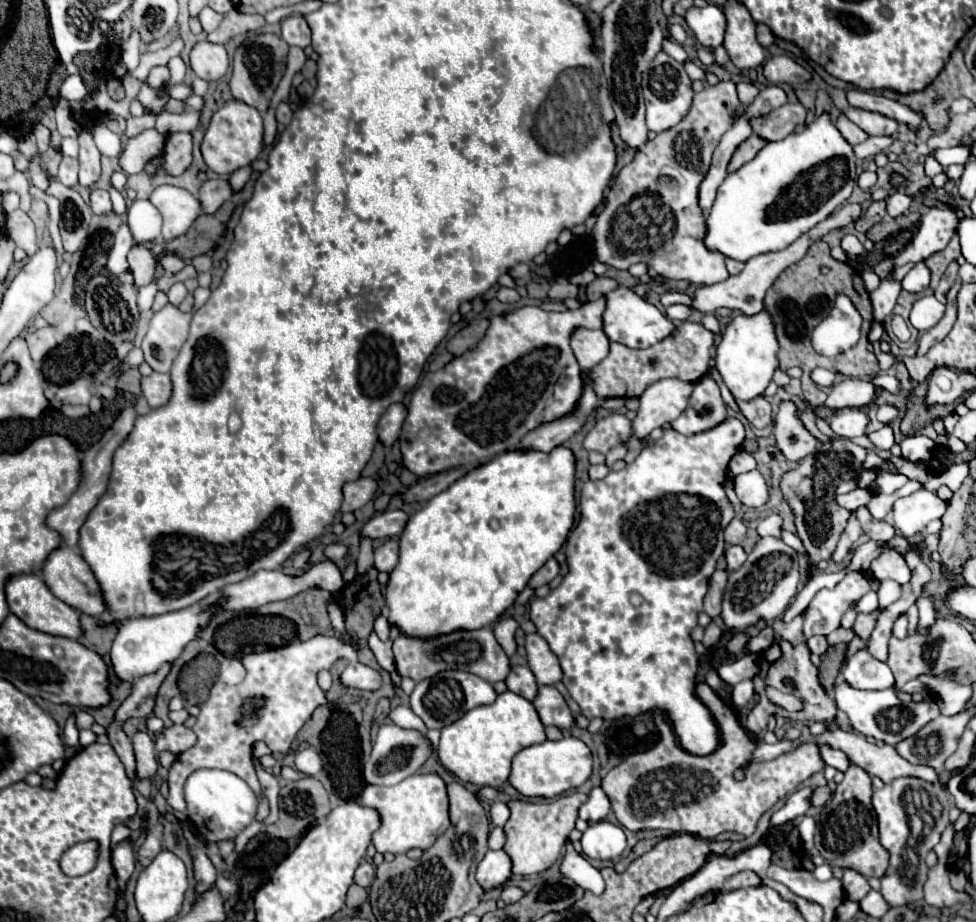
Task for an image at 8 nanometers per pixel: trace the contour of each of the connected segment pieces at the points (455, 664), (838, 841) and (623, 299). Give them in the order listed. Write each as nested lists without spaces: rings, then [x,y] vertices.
[[[489,627],[477,629],[477,631],[457,631],[453,635],[443,635],[441,639],[431,639],[431,641],[409,639],[405,635],[399,635],[393,641],[393,653],[395,653],[395,665],[397,665],[399,675],[403,675],[403,677],[407,675],[415,681],[433,677],[445,669],[469,671],[489,683],[505,681],[507,675],[511,673],[509,657],[505,655],[503,647],[497,643],[497,639],[493,635],[493,629],[489,629]]]
[[[849,763],[843,781],[837,785],[833,799],[821,809],[817,821],[817,835],[815,835],[815,849],[837,867],[851,867],[861,871],[865,877],[881,877],[889,865],[889,851],[879,843],[879,823],[877,813],[871,803],[873,797],[873,781],[871,775],[855,765]]]
[[[619,287],[611,293],[607,293],[603,331],[611,341],[621,343],[631,349],[647,349],[651,345],[659,343],[661,339],[665,339],[673,329],[675,329],[675,323],[669,317],[665,317],[655,305],[651,305],[649,301],[643,301],[639,295],[635,295],[627,287]]]

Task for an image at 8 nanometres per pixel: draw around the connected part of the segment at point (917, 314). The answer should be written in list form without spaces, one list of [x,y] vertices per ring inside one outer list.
[[[925,295],[919,301],[915,301],[909,321],[919,333],[925,333],[933,329],[943,319],[943,315],[945,315],[945,305],[939,303],[935,295]]]

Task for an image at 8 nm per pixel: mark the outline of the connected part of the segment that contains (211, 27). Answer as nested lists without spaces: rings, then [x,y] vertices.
[[[205,7],[205,9],[199,13],[199,21],[201,21],[201,25],[203,25],[205,33],[211,33],[211,31],[215,31],[215,29],[217,29],[217,25],[221,23],[221,15],[219,15],[219,13],[215,13],[213,9]]]

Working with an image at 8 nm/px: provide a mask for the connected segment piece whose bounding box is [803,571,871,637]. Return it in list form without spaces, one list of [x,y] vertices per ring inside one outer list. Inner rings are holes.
[[[851,571],[845,575],[845,579],[835,587],[835,589],[821,589],[813,597],[813,601],[805,607],[803,611],[803,633],[805,637],[815,637],[815,635],[829,635],[835,631],[841,623],[841,615],[851,607],[853,601],[859,601],[865,593],[869,593],[869,579],[861,571]]]

